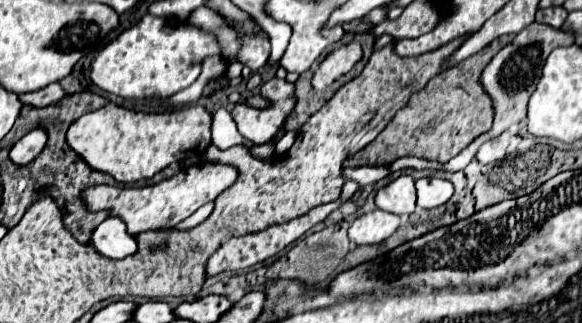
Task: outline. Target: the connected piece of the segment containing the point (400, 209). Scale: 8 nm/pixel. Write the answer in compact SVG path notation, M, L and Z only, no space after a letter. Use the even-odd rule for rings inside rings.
M409 175L397 177L393 183L377 191L375 203L379 209L395 213L395 215L411 215L415 211L415 181Z

